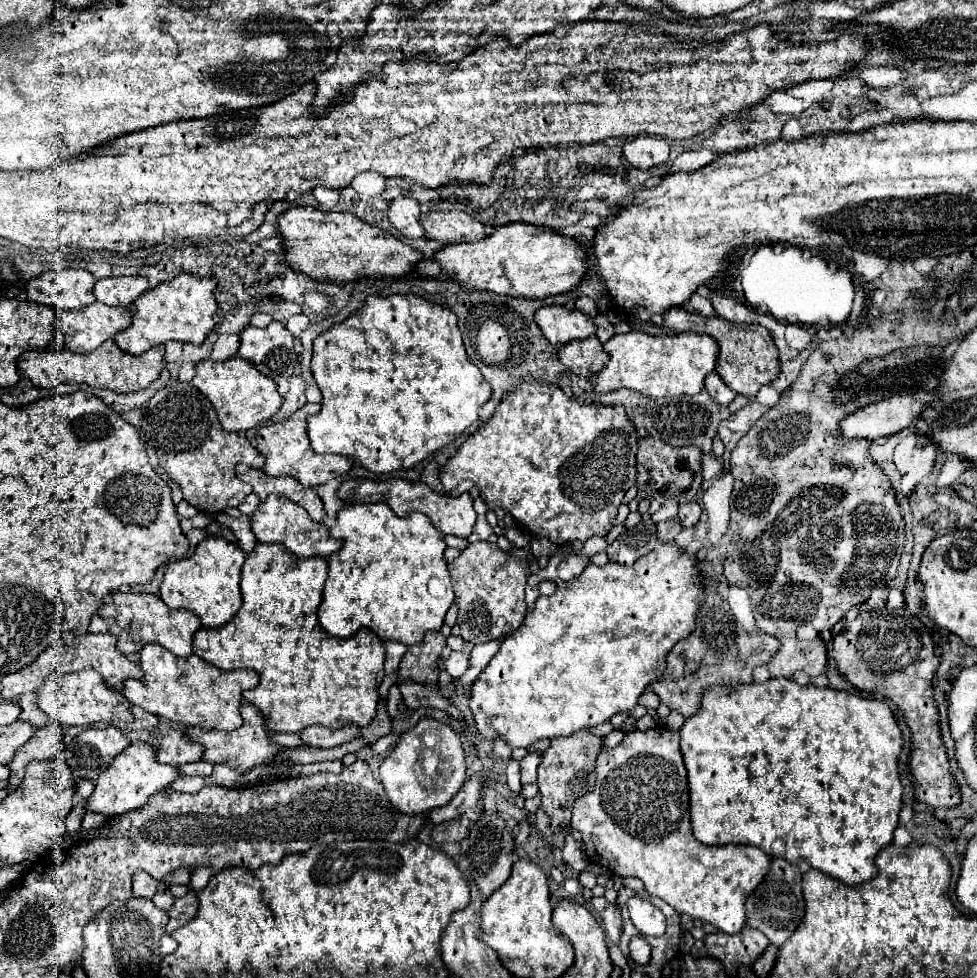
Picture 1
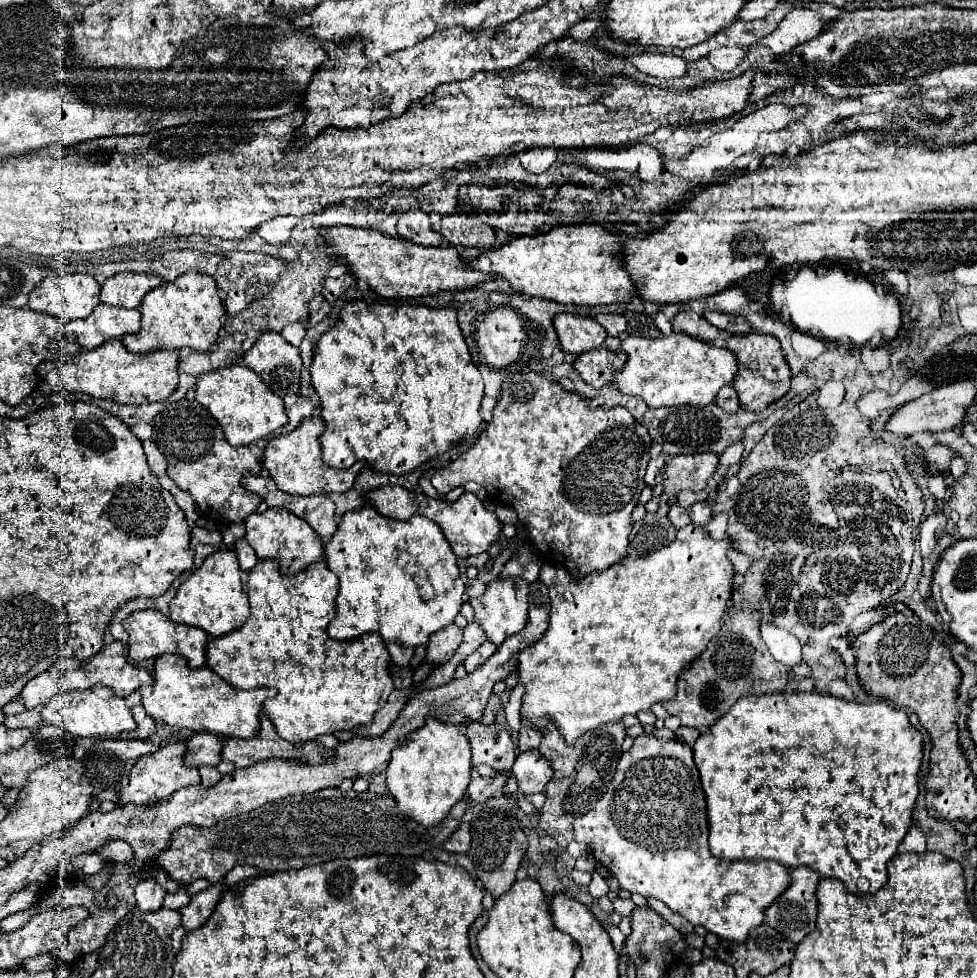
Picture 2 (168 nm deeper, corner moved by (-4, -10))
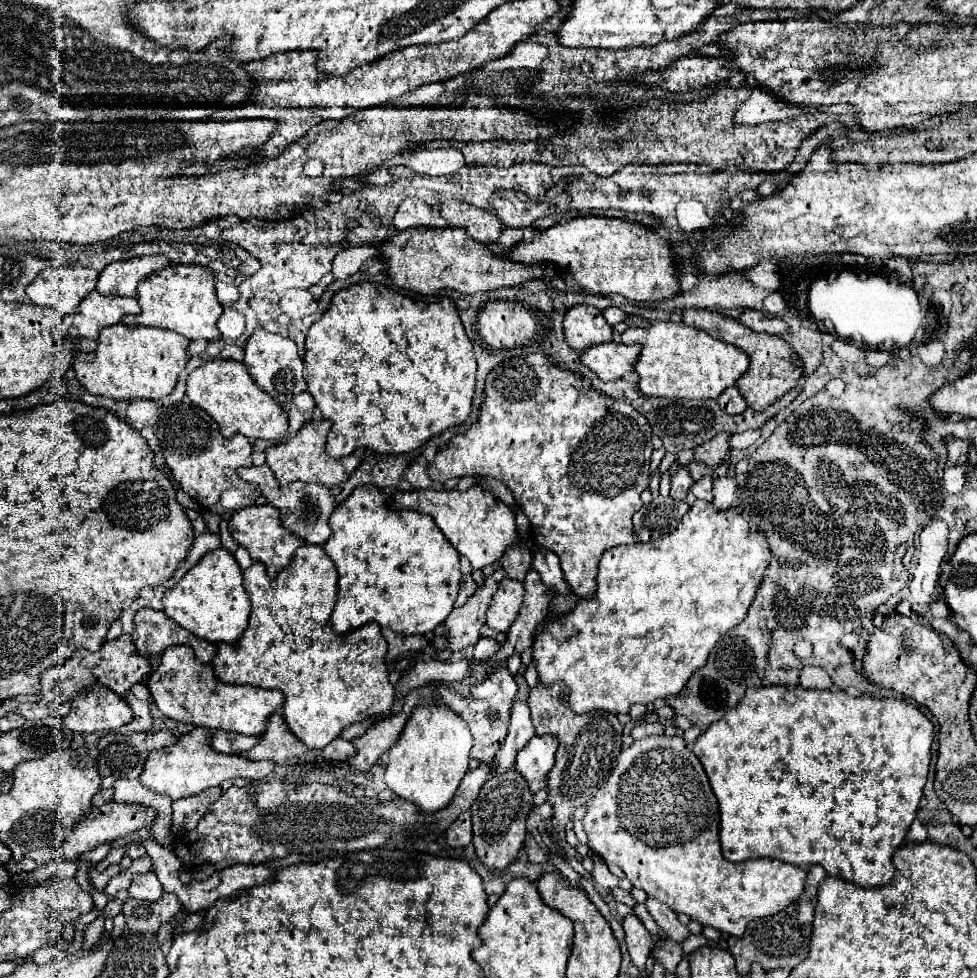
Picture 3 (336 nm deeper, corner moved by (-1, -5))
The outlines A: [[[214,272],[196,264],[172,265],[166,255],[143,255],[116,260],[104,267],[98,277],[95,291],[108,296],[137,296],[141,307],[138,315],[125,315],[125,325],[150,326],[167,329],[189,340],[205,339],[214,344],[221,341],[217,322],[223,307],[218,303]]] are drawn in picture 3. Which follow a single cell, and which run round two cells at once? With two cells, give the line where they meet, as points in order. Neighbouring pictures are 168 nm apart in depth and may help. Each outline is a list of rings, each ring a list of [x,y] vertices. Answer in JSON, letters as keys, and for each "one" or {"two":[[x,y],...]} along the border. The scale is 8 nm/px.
{"A":{"two":[[171,264],[147,275],[136,286],[137,295]]}}

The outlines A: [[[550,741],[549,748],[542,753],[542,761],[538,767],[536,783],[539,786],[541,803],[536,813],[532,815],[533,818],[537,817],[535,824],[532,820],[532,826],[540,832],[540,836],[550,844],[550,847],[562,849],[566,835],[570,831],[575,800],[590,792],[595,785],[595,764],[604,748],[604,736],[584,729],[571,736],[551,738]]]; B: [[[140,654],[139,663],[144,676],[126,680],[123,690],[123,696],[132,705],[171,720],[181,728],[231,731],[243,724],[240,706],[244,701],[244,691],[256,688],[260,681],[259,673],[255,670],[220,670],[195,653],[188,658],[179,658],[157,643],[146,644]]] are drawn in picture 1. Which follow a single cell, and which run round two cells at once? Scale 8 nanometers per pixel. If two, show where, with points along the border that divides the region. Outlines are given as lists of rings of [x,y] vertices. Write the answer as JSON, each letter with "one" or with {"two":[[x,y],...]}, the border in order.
{"A":"one","B":"one"}

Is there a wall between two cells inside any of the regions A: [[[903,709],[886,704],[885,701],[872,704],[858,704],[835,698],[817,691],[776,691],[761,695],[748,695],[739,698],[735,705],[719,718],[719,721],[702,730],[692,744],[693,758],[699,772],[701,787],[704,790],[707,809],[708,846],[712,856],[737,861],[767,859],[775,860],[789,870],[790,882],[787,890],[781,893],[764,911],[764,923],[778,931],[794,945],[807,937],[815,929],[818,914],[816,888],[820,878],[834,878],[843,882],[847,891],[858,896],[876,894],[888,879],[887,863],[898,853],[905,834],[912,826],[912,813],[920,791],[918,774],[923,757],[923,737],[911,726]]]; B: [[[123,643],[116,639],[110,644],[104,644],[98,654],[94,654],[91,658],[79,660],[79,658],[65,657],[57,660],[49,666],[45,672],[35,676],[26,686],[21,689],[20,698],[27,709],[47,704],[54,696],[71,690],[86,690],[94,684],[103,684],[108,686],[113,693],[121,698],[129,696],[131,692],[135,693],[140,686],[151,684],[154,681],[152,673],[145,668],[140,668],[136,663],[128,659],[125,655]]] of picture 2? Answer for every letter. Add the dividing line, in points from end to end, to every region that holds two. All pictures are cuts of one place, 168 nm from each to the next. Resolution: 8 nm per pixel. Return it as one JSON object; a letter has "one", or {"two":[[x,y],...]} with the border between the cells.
{"A":{"two":[[788,868],[802,864],[806,865],[812,868],[820,877]]},"B":"one"}

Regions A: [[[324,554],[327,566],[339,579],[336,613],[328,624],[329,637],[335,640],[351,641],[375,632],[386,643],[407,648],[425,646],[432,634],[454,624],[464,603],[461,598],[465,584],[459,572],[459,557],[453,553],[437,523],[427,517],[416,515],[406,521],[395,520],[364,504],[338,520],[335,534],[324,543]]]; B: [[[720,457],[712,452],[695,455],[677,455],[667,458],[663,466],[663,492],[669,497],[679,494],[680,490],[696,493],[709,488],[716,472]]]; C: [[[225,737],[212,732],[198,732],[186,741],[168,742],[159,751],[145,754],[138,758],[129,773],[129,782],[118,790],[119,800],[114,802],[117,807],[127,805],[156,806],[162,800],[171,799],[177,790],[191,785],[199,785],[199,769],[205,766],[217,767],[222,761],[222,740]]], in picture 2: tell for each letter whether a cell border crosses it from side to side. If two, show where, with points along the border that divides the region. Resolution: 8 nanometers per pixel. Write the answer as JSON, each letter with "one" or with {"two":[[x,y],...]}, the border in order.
{"A":"one","B":"one","C":{"two":[[184,742],[183,763],[186,766],[198,769]]}}

